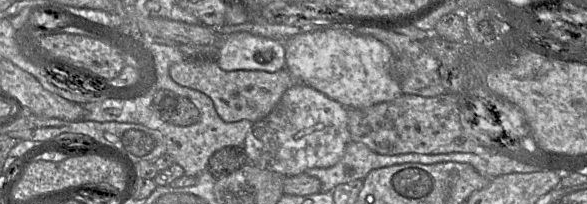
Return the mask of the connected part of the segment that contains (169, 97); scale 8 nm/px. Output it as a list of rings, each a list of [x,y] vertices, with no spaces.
[[[164,89],[154,93],[153,111],[162,120],[176,126],[193,125],[200,119],[198,108],[189,99]]]

